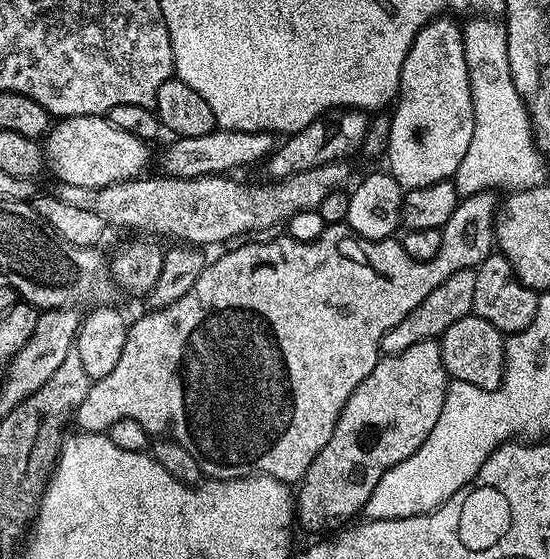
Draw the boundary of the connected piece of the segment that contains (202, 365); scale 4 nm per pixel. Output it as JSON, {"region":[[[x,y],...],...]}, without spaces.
{"region":[[[494,191],[473,194],[460,199],[457,210],[453,210],[453,218],[445,222],[443,237],[441,238],[441,250],[428,260],[414,260],[405,254],[402,243],[398,239],[388,238],[385,240],[370,240],[356,236],[354,232],[348,230],[342,223],[328,224],[324,227],[321,235],[316,240],[301,242],[289,235],[280,234],[276,240],[263,240],[260,244],[243,244],[240,248],[228,247],[224,256],[219,256],[215,261],[208,263],[201,270],[197,282],[193,282],[190,290],[185,290],[173,306],[165,306],[154,310],[144,311],[144,316],[140,320],[131,320],[127,329],[125,346],[121,350],[121,358],[117,358],[117,366],[109,370],[101,379],[94,381],[85,394],[85,402],[77,406],[73,417],[73,424],[80,432],[101,432],[106,433],[108,429],[121,418],[133,419],[139,422],[144,430],[152,437],[167,437],[176,441],[193,454],[193,458],[199,463],[204,477],[217,480],[236,480],[242,476],[272,476],[277,478],[282,484],[295,486],[302,481],[303,476],[313,466],[313,458],[325,450],[325,442],[333,438],[333,430],[337,426],[337,418],[341,418],[341,410],[345,410],[345,402],[369,378],[373,366],[381,359],[381,338],[409,310],[414,310],[416,306],[421,306],[449,274],[457,274],[457,270],[466,268],[478,268],[485,258],[493,255],[495,242],[495,214],[497,211],[497,199]]]}

